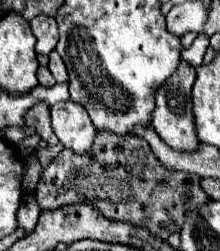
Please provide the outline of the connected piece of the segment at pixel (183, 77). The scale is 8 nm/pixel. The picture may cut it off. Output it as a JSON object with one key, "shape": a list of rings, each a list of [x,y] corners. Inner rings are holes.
{"shape":[[[181,60],[177,72],[165,80],[159,88],[155,88],[155,108],[151,116],[151,126],[155,132],[175,150],[193,150],[197,148],[199,140],[195,134],[195,124],[193,124],[193,112],[191,112],[191,86],[195,82],[195,68]]]}

